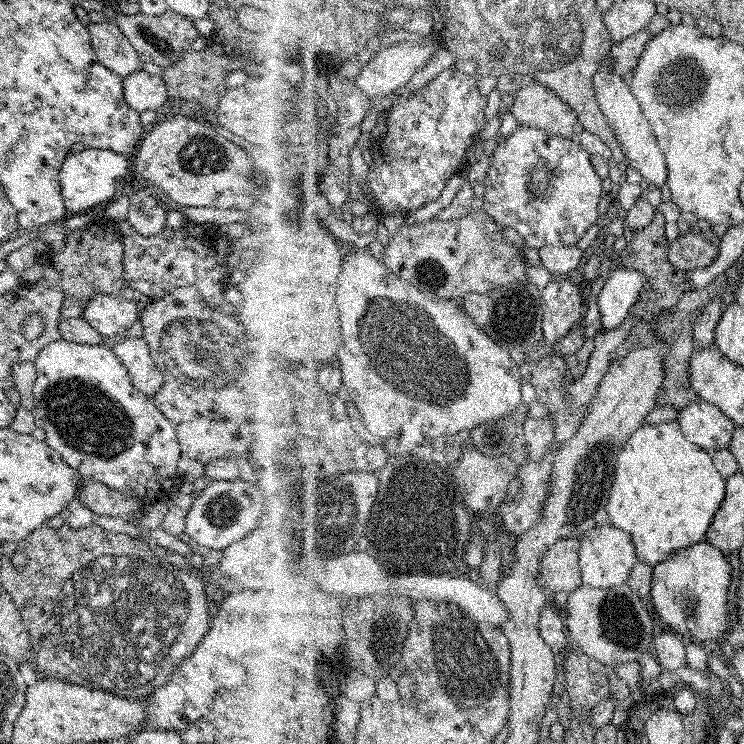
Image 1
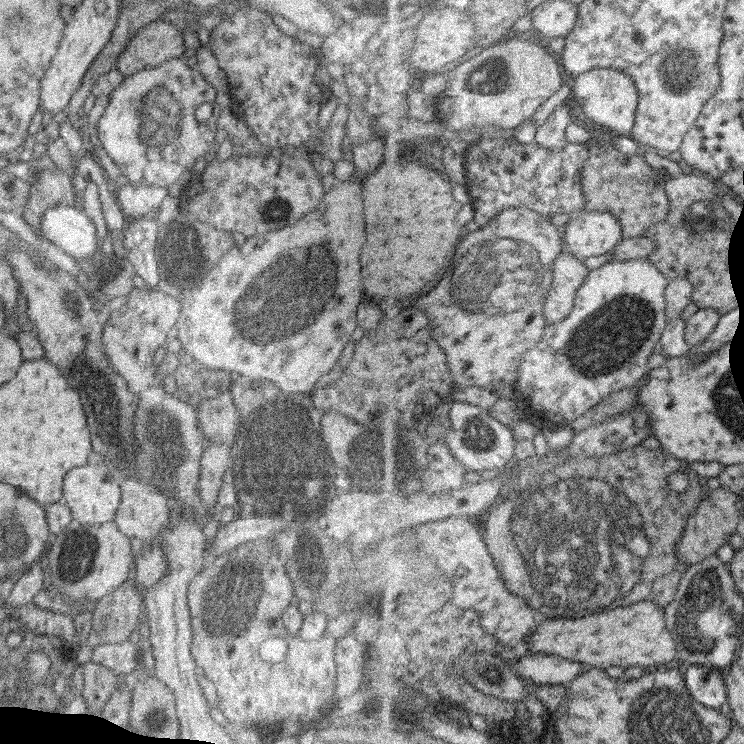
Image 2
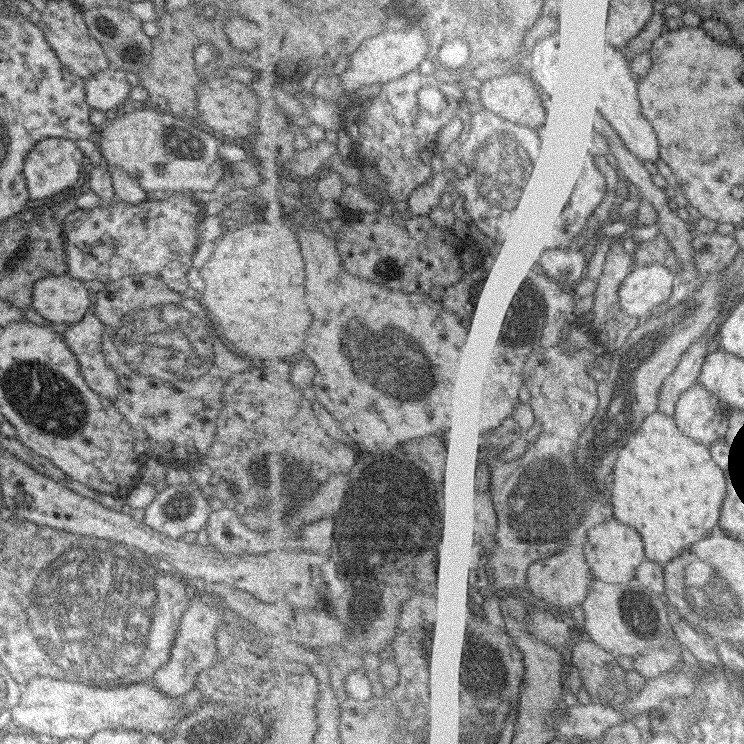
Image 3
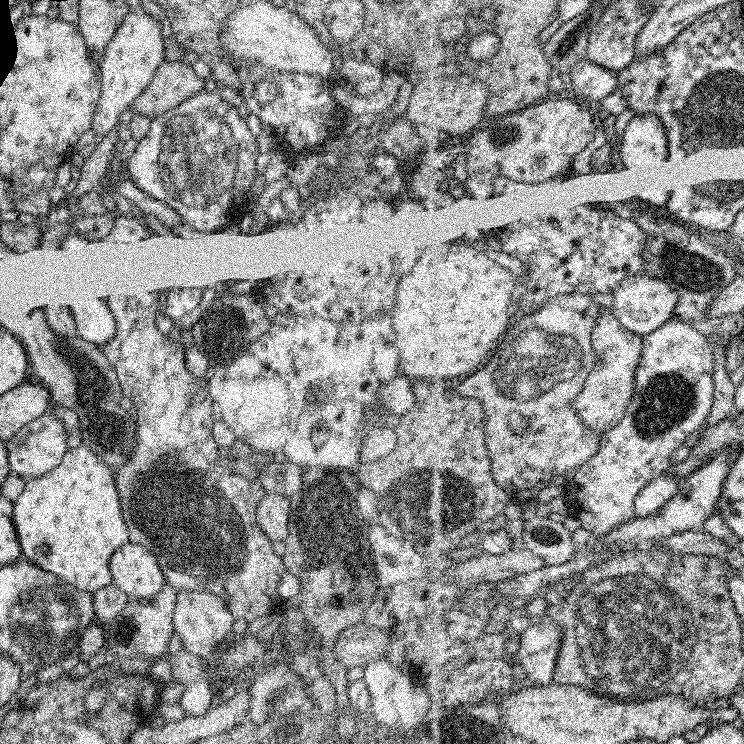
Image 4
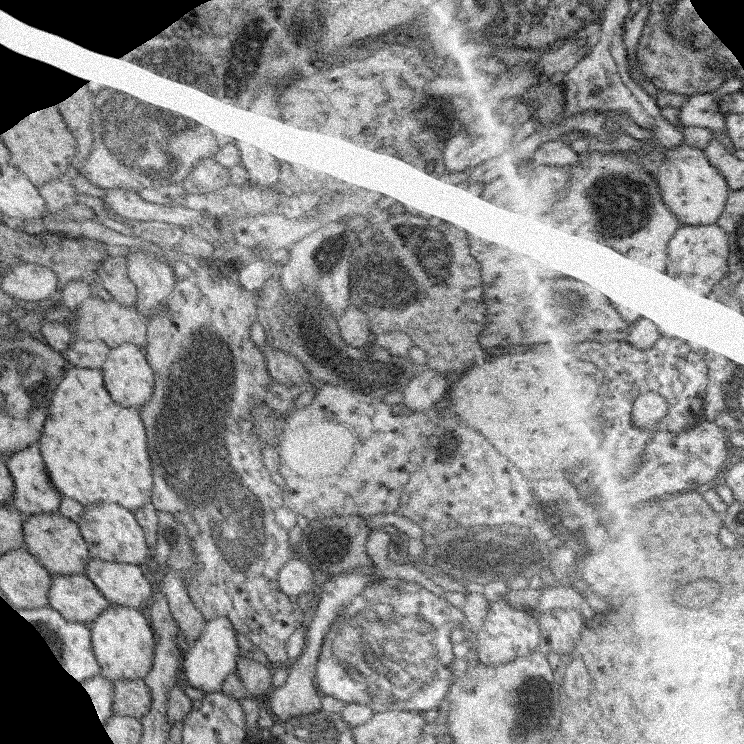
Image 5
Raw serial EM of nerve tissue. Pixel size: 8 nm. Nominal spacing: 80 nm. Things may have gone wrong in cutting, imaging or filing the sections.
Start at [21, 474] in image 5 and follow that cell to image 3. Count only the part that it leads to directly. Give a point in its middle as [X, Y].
[739, 518]

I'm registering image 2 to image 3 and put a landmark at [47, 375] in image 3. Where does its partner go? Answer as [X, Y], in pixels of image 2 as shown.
[608, 308]

